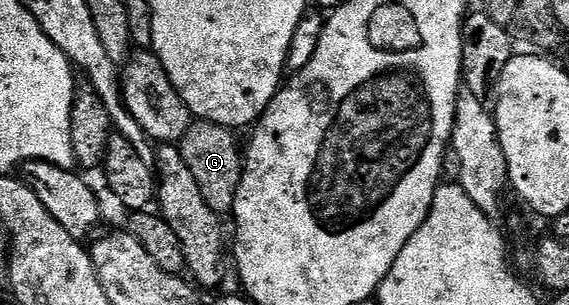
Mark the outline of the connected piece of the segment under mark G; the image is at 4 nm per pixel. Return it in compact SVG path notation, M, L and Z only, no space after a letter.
M195 119L180 141L182 157L184 162L188 162L188 170L192 170L192 178L196 178L200 186L200 194L204 194L204 202L219 214L233 213L236 190L244 171L244 152L240 144L238 148L238 140L234 136L237 135L231 129Z

